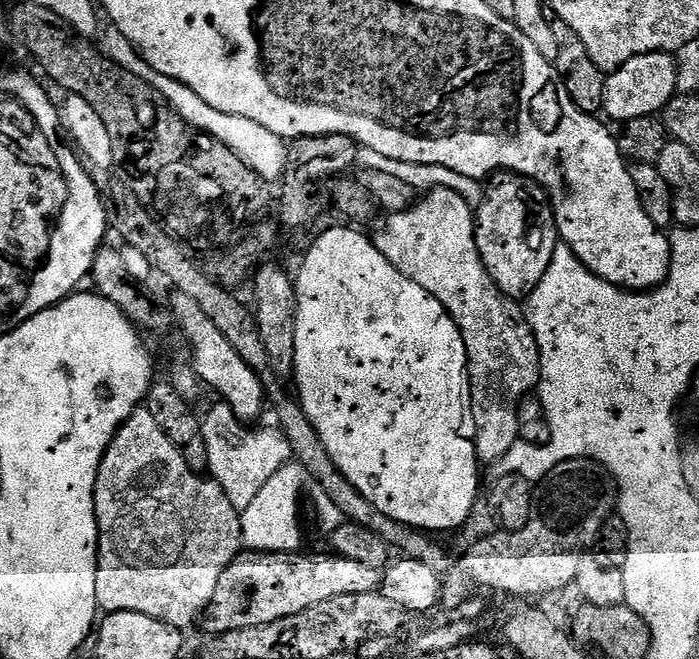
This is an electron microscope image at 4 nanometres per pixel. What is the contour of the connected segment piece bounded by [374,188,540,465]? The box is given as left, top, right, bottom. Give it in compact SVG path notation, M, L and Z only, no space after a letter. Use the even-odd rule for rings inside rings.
M433 188L425 196L428 196L425 200L424 197L417 199L416 203L404 212L391 213L391 215L387 217L388 228L381 230L380 237L375 237L374 243L378 251L380 251L402 275L406 278L410 278L410 282L422 286L422 290L426 290L426 294L430 294L438 302L442 302L442 306L454 318L454 322L462 334L462 342L466 342L466 358L468 359L468 386L466 392L470 397L470 424L476 427L476 433L474 433L476 458L485 465L495 465L507 452L511 452L517 447L518 441L520 440L520 435L518 434L518 406L523 402L525 396L537 391L540 383L540 351L538 350L538 342L534 338L532 327L528 324L528 319L524 317L521 305L517 303L517 301L510 300L508 297L502 295L498 290L498 286L493 282L490 278L490 274L484 268L484 263L478 254L478 246L476 245L476 218L473 205L468 204L466 198L454 194L454 190L446 190L445 188Z

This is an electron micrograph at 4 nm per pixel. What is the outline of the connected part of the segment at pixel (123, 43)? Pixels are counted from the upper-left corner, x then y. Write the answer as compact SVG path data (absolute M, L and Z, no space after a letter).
M105 27L102 32L103 36L102 48L109 58L116 64L121 64L126 70L138 74L138 78L142 78L150 86L154 86L154 90L158 90L167 98L173 110L191 128L195 128L198 132L204 132L207 136L213 136L218 142L222 142L230 150L234 150L234 154L238 154L242 158L242 162L246 162L246 166L250 166L250 170L258 173L265 182L279 181L283 177L284 167L288 161L288 150L284 137L266 130L266 126L258 126L258 122L254 122L250 118L238 118L234 114L222 114L222 110L214 110L214 106L202 102L202 98L198 98L198 94L194 94L194 90L190 90L182 82L178 82L174 78L166 78L166 74L158 74L158 70L154 70L154 66L150 66L141 58L136 47L117 28Z

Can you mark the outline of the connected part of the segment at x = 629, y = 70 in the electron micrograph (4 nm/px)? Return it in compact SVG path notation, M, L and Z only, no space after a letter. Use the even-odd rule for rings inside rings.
M673 53L638 54L634 58L630 58L630 62L626 62L607 77L603 115L608 115L609 118L607 117L607 119L609 121L627 122L634 118L646 118L663 113L672 97L677 95L677 82L676 58Z

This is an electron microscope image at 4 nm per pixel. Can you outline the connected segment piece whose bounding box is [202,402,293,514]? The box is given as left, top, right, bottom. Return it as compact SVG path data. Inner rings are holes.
M216 402L216 405L208 412L208 417L203 417L204 441L208 451L207 471L211 479L230 498L237 512L244 513L258 498L258 494L269 487L268 484L284 467L288 460L293 459L290 450L290 442L286 442L284 433L272 428L256 428L260 426L249 426L245 421L240 420L230 410L230 406L223 402Z

